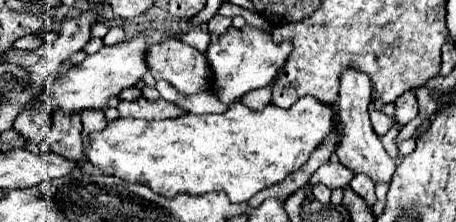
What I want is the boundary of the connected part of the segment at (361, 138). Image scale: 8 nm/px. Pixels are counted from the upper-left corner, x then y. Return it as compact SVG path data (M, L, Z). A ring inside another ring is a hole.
M346 67L340 75L340 93L338 93L338 119L342 121L340 125L340 143L336 149L336 155L340 163L350 167L356 173L366 173L368 177L374 179L374 183L386 183L390 185L392 173L396 169L394 159L386 153L380 137L374 133L370 125L370 115L368 115L368 103L372 99L372 89L370 89L370 77L362 73L356 67Z

